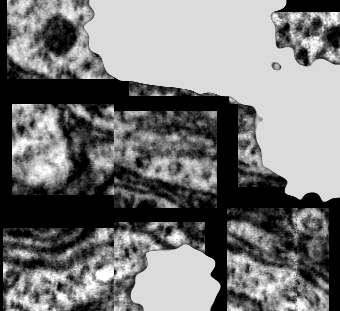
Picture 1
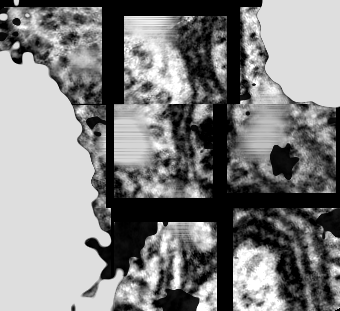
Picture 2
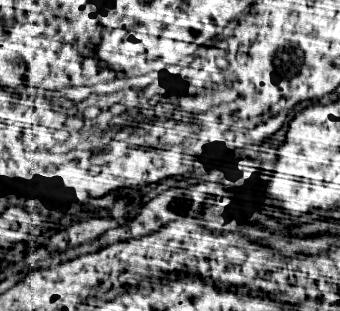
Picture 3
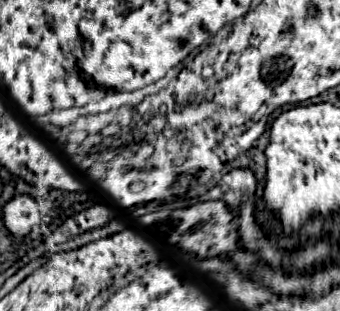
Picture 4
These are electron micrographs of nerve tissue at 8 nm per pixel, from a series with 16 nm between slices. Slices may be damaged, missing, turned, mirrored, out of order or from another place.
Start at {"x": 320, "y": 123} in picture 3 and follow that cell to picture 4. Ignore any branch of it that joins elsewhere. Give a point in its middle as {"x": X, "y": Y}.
{"x": 320, "y": 148}

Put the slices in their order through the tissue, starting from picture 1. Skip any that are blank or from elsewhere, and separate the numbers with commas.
1, 2, 3, 4

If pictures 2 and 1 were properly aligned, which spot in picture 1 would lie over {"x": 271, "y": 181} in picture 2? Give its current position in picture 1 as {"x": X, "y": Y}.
{"x": 94, "y": 255}

